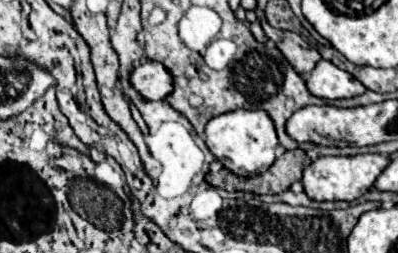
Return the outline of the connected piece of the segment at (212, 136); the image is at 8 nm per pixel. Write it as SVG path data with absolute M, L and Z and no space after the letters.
M231 111L213 117L205 125L205 145L225 169L239 177L253 177L273 165L279 141L273 121L269 119L269 115L265 115L265 111Z

